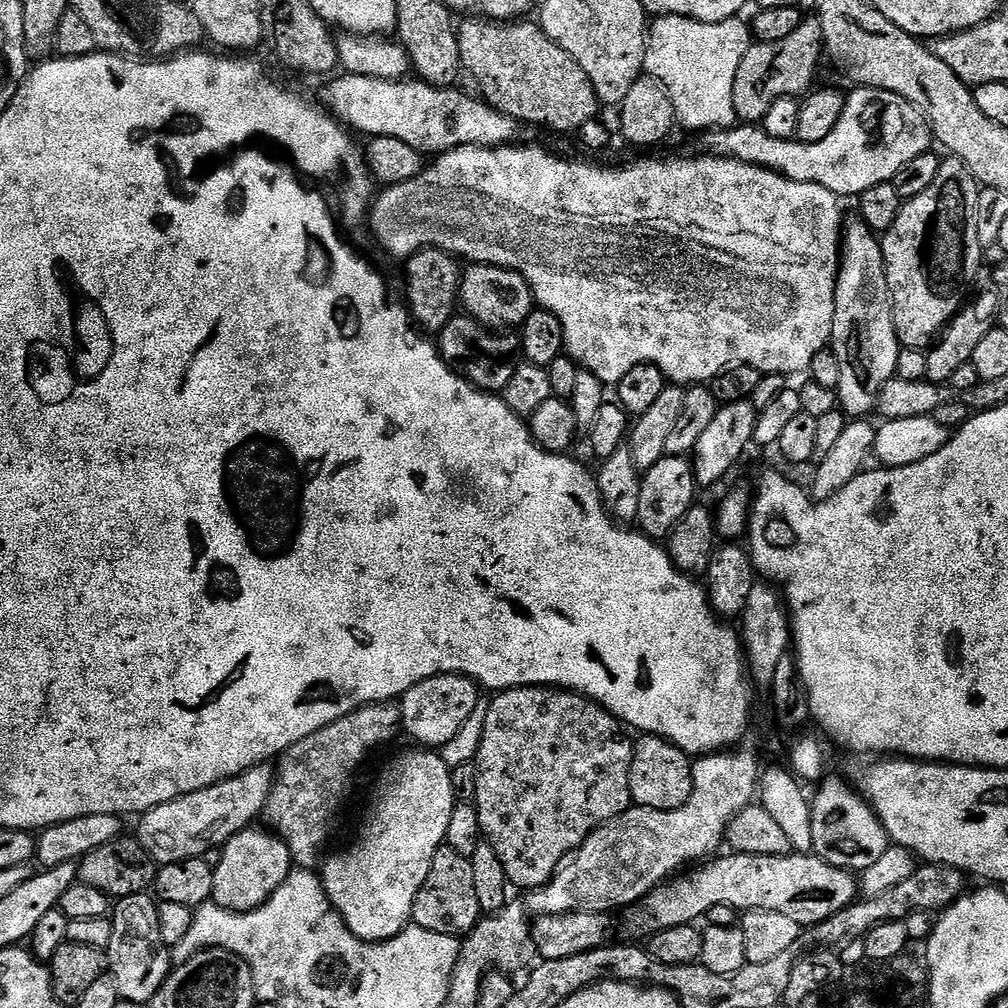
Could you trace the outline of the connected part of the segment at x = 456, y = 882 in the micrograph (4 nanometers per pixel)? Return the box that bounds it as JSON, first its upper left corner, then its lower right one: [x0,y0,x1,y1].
[411,846,482,938]

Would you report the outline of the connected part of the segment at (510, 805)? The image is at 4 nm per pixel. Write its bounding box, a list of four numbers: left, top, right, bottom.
[475,688,633,890]

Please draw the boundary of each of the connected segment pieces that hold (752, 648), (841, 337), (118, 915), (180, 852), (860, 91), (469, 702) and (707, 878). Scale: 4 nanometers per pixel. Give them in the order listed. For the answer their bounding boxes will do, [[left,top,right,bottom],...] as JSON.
[[742,582,793,689],[831,222,900,418],[106,895,174,1004],[139,764,273,865],[703,87,933,198],[398,676,482,750],[624,852,858,942]]

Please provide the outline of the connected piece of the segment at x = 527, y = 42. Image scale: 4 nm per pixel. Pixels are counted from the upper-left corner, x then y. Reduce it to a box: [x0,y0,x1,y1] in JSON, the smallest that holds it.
[456,18,602,133]

